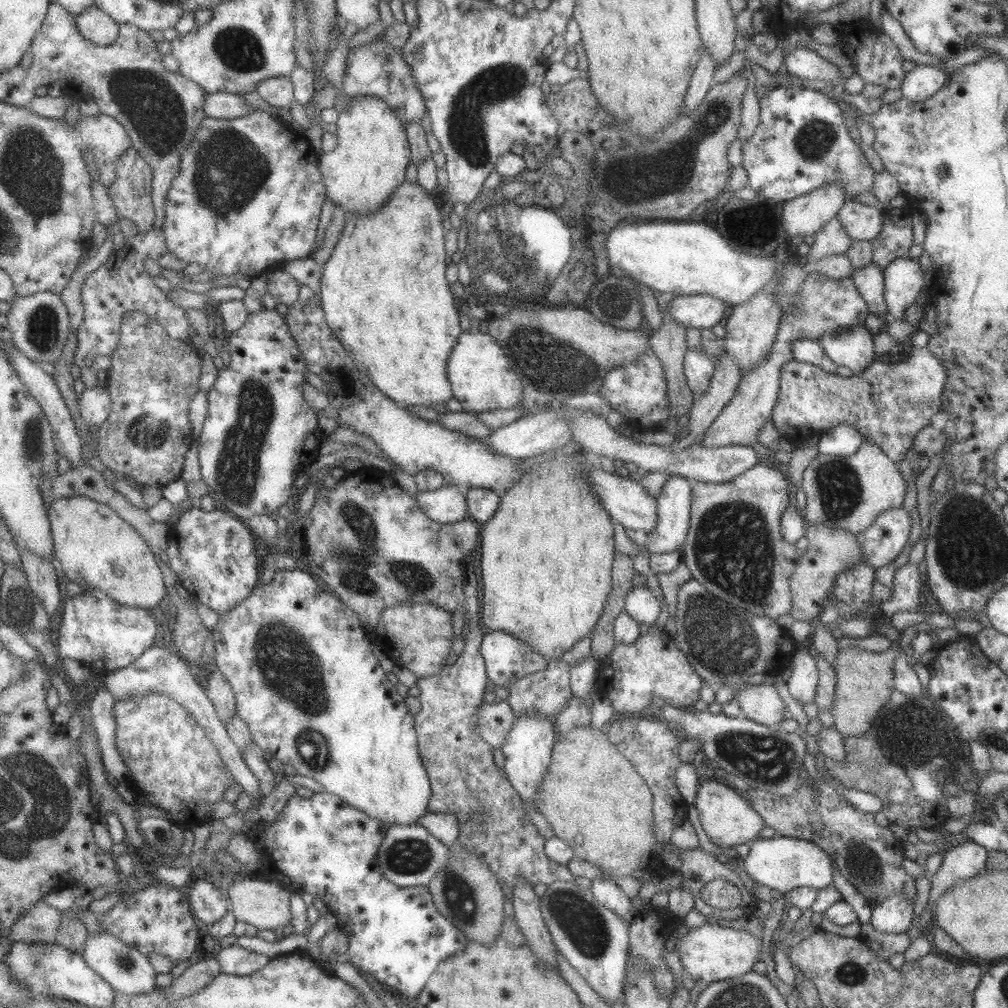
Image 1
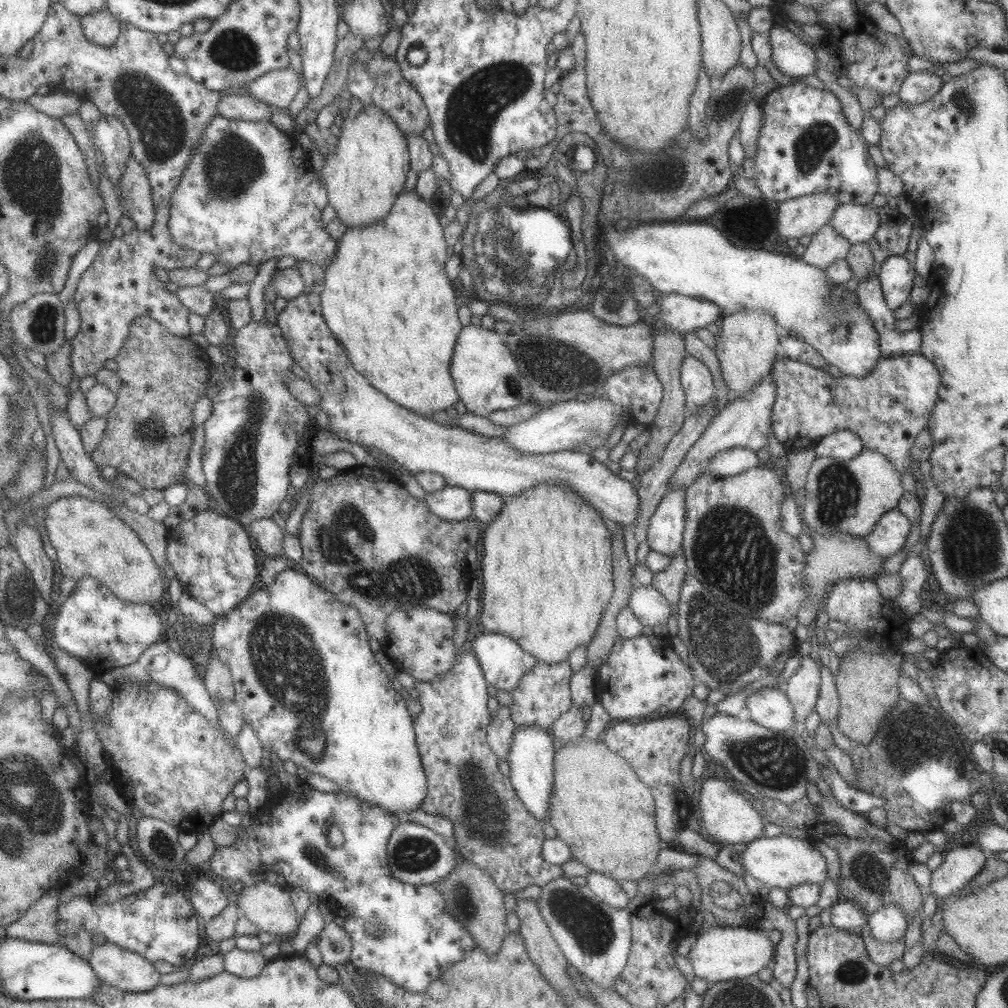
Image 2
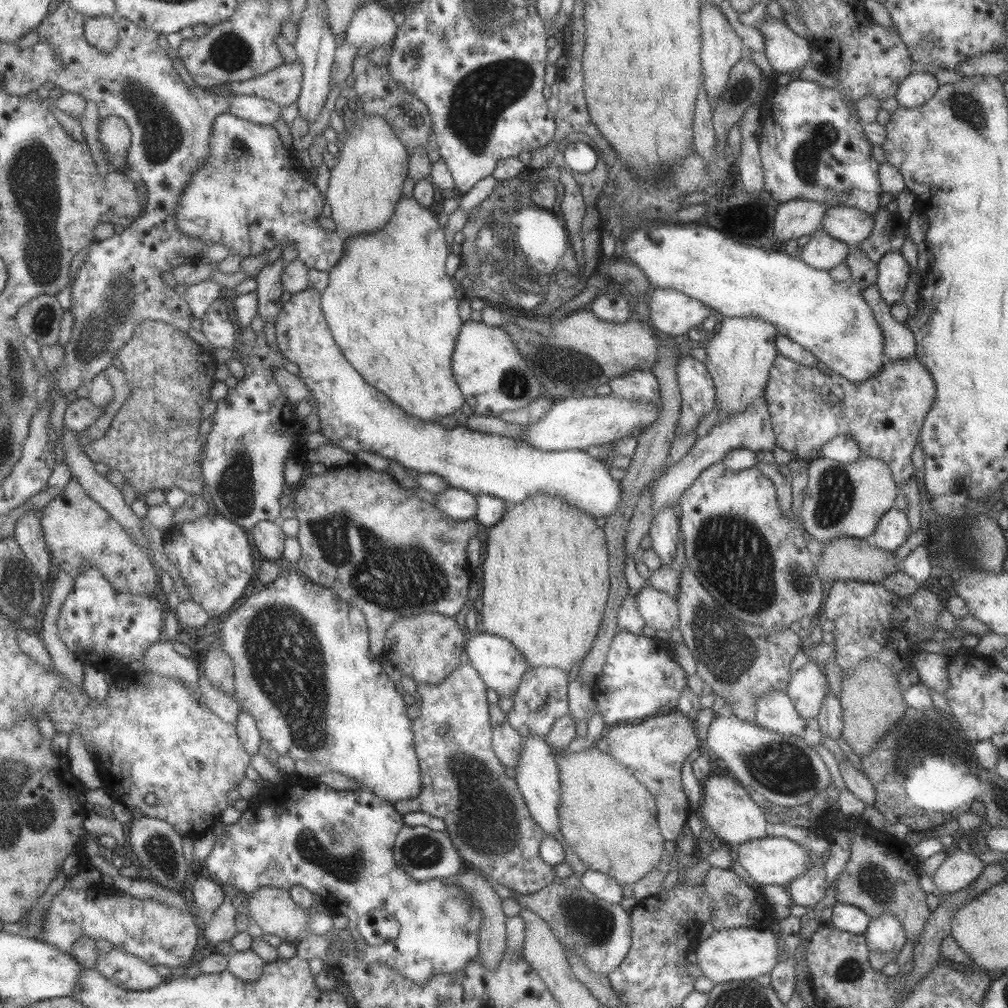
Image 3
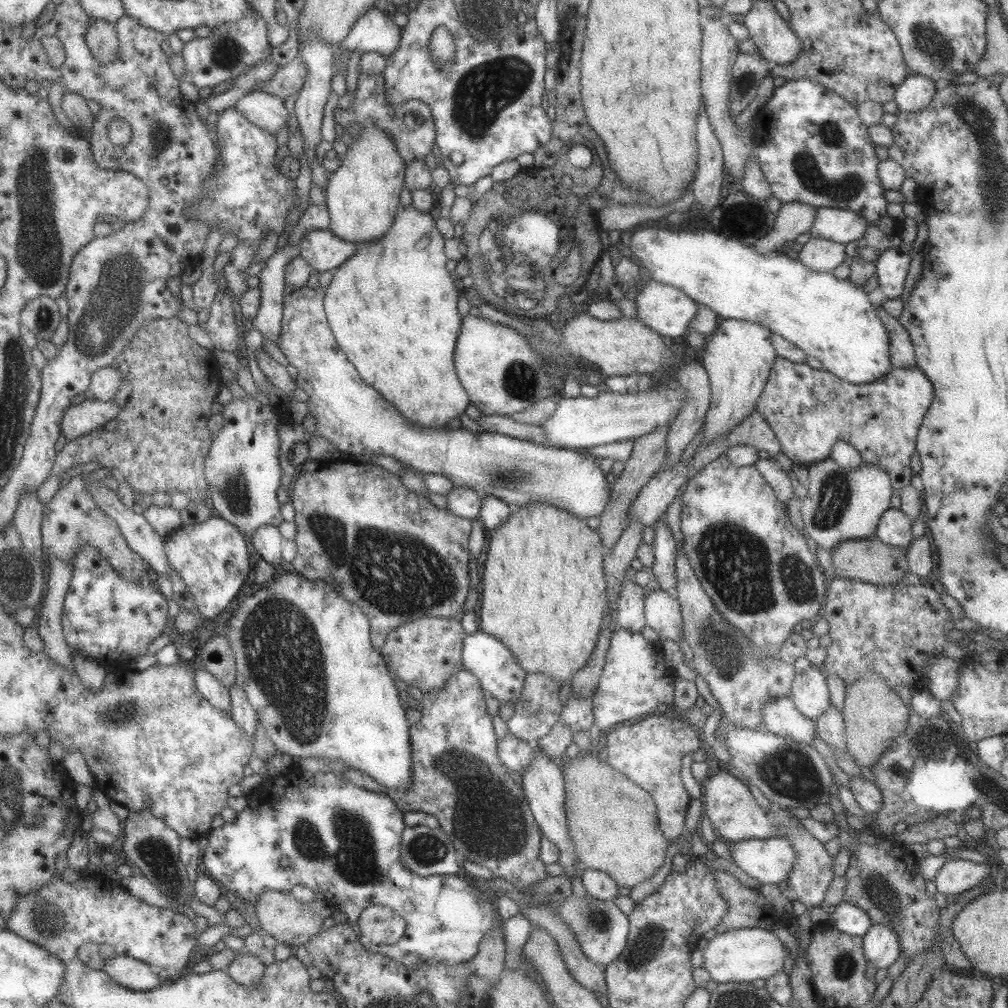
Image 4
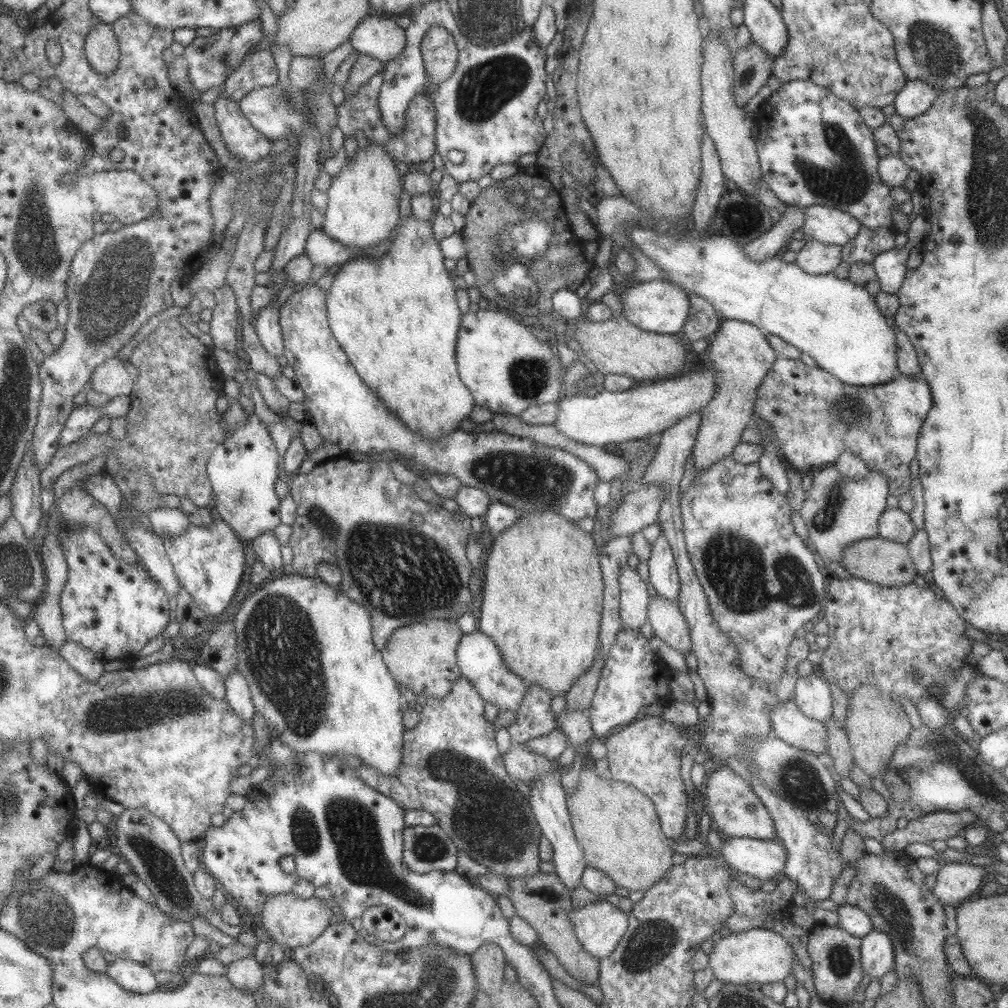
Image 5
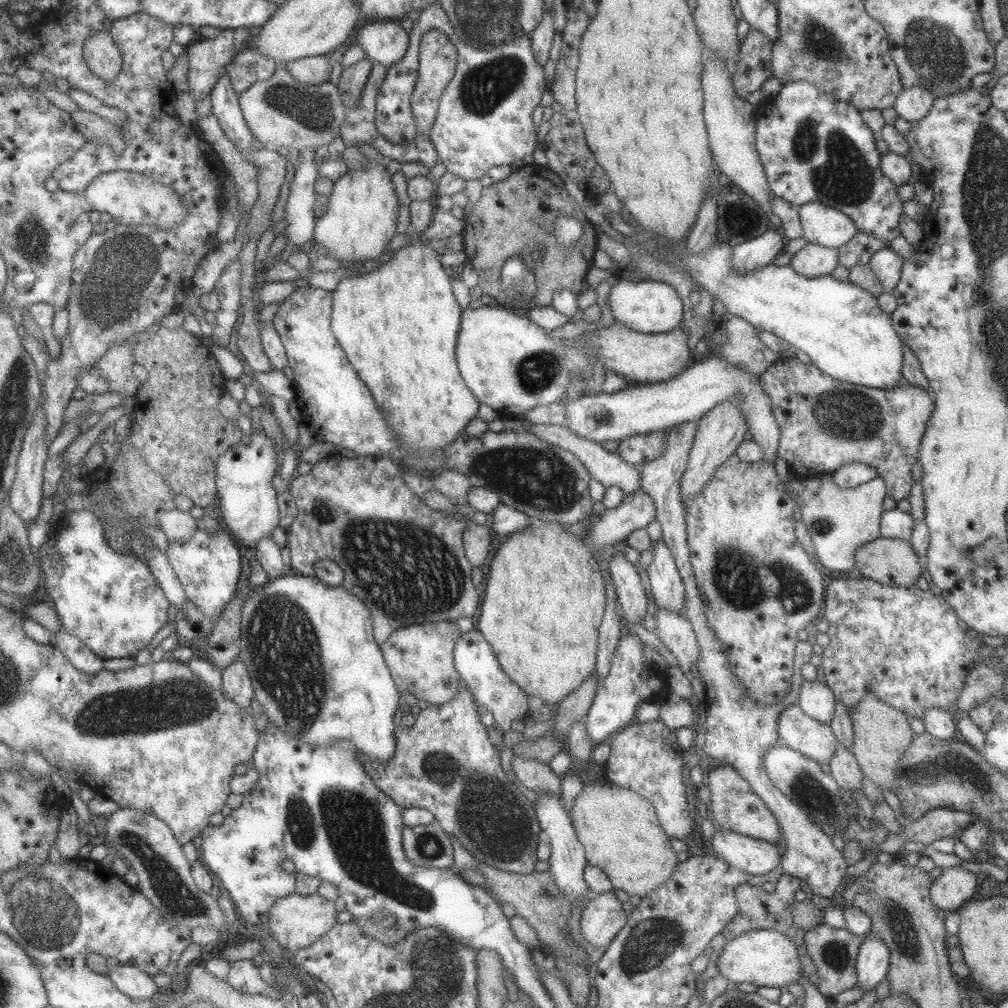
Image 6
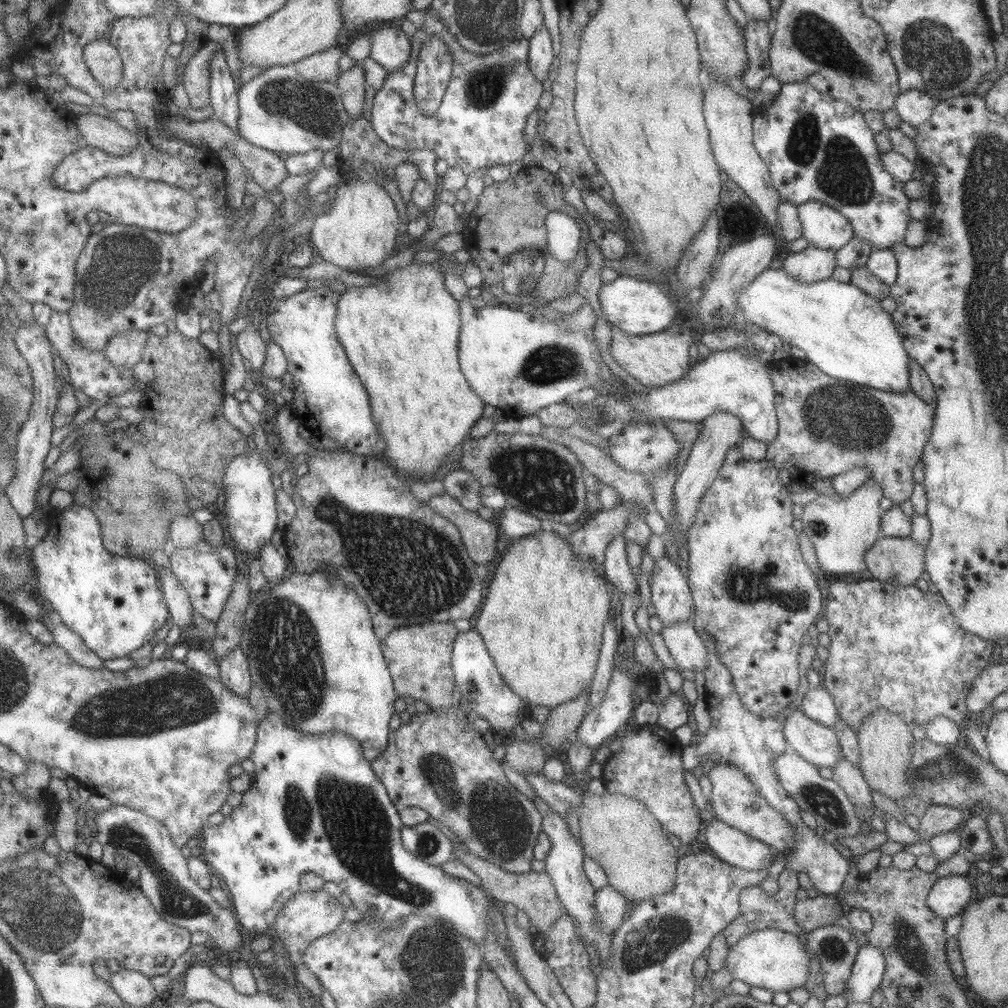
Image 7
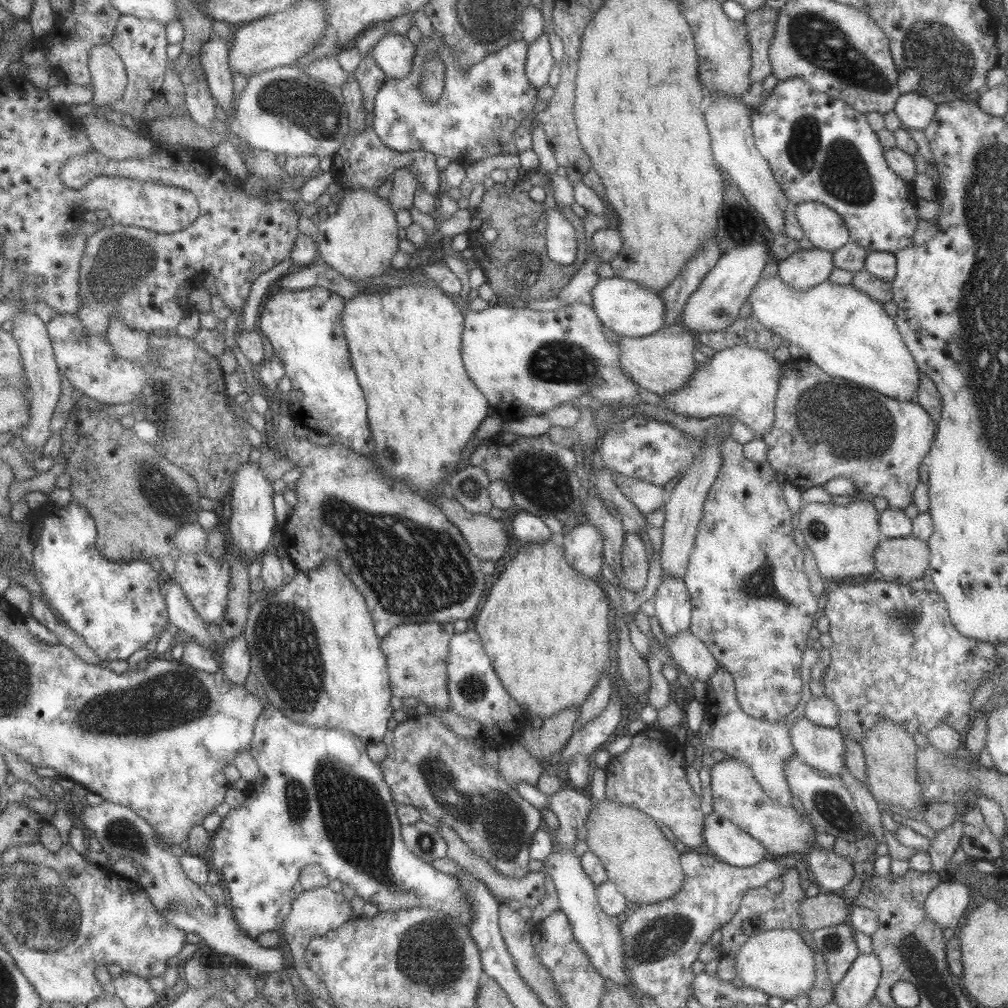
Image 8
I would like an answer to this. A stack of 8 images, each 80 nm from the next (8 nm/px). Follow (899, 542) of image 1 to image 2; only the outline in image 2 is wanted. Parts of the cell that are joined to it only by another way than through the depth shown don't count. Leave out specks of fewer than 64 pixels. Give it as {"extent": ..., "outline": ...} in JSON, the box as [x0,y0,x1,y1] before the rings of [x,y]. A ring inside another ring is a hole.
{"extent":[862,508,910,559],"outline":[[[897,508],[891,509],[882,514],[881,518],[875,523],[873,530],[862,538],[872,553],[875,553],[877,557],[886,559],[903,548],[907,534],[909,534],[910,525],[909,520]]]}

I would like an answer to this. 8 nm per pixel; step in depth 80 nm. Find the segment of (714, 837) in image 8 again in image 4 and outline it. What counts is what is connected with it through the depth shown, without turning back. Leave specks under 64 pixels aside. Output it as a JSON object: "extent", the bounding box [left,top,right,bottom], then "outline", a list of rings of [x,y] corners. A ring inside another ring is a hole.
{"extent":[727,836,795,885],"outline":[[[783,836],[727,843],[733,862],[758,885],[786,882],[795,853]]]}

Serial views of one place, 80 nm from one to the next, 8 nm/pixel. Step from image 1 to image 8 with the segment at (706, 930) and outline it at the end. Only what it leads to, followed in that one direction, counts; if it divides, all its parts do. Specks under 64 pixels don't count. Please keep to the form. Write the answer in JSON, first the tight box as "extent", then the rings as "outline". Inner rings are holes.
{"extent":[734,929,815,1001],"outline":[[[771,929],[751,936],[734,955],[736,976],[746,987],[761,990],[768,997],[792,1001],[799,994],[808,994],[814,981],[815,952],[791,929]]]}

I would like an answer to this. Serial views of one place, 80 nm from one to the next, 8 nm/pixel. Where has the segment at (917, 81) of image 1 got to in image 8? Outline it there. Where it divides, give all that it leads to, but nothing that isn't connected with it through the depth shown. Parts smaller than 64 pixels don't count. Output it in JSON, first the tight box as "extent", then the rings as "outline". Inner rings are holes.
{"extent":[894,92,936,130],"outline":[[[915,92],[900,94],[894,104],[894,113],[903,129],[923,130],[934,115],[936,104]]]}

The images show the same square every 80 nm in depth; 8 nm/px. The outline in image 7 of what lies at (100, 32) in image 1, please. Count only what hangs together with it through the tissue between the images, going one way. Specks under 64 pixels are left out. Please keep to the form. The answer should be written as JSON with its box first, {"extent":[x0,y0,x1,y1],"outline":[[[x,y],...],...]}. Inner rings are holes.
{"extent":[82,38,122,91],"outline":[[[106,38],[92,40],[82,49],[86,67],[104,90],[111,91],[122,81],[122,59],[118,49]]]}

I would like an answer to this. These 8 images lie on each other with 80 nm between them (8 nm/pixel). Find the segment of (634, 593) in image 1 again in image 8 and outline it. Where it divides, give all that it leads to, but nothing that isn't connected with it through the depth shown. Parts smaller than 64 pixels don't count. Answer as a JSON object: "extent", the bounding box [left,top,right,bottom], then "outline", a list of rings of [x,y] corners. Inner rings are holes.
{"extent":[667,630,717,681],"outline":[[[689,630],[667,638],[668,650],[678,668],[693,680],[707,681],[717,670],[717,662],[707,647]]]}

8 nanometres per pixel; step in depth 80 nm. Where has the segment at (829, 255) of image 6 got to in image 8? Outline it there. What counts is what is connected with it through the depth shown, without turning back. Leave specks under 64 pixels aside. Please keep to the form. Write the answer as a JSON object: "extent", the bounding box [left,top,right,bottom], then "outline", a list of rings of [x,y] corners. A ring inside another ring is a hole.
{"extent":[776,248,834,290],"outline":[[[800,248],[787,258],[777,262],[776,275],[783,284],[795,290],[807,290],[824,280],[834,269],[832,254],[819,248]]]}

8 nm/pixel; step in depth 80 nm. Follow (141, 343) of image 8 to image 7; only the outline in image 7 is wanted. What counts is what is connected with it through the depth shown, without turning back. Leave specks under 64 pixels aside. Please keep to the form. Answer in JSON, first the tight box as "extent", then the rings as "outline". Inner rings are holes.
{"extent":[103,332,149,367],"outline":[[[127,332],[111,335],[103,348],[106,359],[118,367],[132,367],[140,361],[149,332]]]}

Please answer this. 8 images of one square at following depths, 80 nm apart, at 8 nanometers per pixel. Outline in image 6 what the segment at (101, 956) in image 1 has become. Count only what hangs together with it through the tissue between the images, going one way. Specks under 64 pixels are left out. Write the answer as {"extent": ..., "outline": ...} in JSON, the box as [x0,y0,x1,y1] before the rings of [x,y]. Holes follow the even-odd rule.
{"extent":[106,963,159,1000],"outline":[[[118,963],[106,974],[114,985],[131,1000],[145,1000],[159,993],[151,975],[128,963]]]}

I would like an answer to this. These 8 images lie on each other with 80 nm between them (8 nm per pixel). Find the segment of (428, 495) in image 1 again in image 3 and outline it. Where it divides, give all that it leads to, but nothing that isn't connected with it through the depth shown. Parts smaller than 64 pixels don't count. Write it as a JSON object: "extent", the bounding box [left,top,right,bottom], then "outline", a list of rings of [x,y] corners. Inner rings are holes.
{"extent":[435,487,476,520],"outline":[[[447,487],[435,495],[435,505],[452,520],[473,519],[476,513],[476,496],[463,489]]]}

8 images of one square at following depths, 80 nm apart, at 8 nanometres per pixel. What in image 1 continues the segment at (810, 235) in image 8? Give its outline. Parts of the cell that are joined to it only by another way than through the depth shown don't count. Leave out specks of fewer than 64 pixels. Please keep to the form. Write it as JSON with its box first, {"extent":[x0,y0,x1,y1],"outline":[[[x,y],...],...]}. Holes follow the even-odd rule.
{"extent":[835,200,882,242],"outline":[[[847,200],[835,218],[851,240],[870,242],[881,232],[882,208],[880,207],[865,206]]]}

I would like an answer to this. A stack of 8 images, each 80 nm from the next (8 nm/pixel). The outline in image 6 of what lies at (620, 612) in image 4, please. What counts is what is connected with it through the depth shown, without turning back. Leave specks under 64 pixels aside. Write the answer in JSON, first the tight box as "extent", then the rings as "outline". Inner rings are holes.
{"extent":[606,551,647,623],"outline":[[[617,551],[606,564],[608,574],[612,578],[615,587],[616,598],[623,612],[623,623],[640,623],[643,616],[647,616],[647,599],[643,592],[643,586],[636,565],[632,565],[624,555],[624,551]]]}

